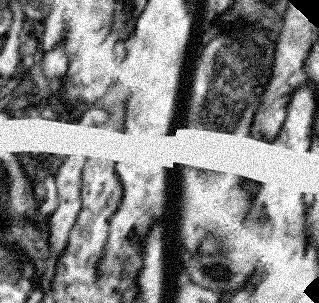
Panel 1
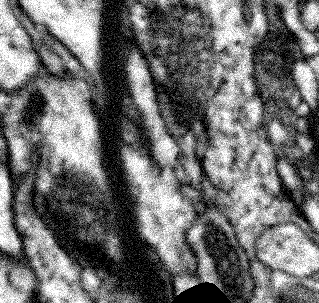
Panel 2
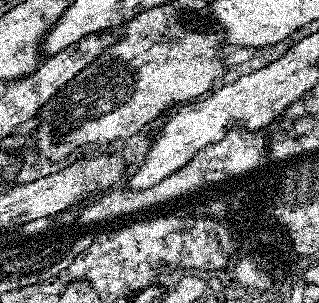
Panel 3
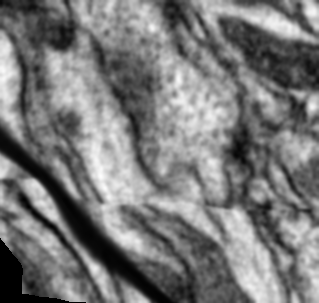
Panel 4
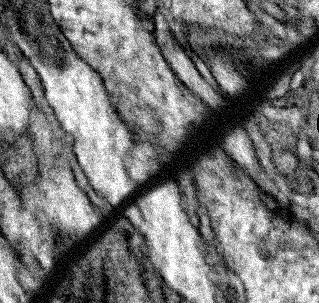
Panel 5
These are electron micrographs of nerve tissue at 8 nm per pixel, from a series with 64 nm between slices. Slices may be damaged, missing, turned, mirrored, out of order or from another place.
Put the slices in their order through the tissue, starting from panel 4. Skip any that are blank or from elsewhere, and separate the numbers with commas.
4, 5, 1, 3, 2

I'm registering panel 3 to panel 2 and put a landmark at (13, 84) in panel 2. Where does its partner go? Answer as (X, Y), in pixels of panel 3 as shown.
(230, 8)

